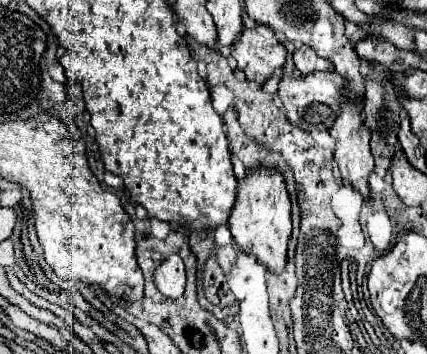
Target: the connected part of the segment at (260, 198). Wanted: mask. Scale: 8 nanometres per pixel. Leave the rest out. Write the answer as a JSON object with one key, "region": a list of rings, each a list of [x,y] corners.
{"region":[[[269,169],[247,173],[237,187],[237,201],[229,217],[229,227],[239,249],[251,253],[269,273],[281,275],[287,265],[287,243],[291,237],[291,201],[283,177]]]}

